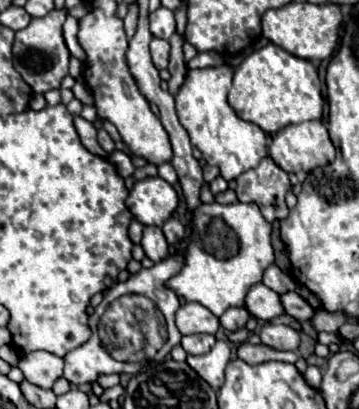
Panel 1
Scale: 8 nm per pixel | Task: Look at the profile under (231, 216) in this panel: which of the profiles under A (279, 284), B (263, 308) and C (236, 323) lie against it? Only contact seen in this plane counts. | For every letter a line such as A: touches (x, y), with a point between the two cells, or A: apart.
A: touches (264, 269)
B: touches (247, 292)
C: touches (230, 307)

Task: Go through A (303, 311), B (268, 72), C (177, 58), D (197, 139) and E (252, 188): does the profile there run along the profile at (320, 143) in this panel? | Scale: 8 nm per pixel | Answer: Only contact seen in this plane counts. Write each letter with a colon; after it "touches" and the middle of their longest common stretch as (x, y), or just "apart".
A: apart
B: touches (295, 123)
C: apart
D: touches (267, 148)
E: touches (277, 164)

